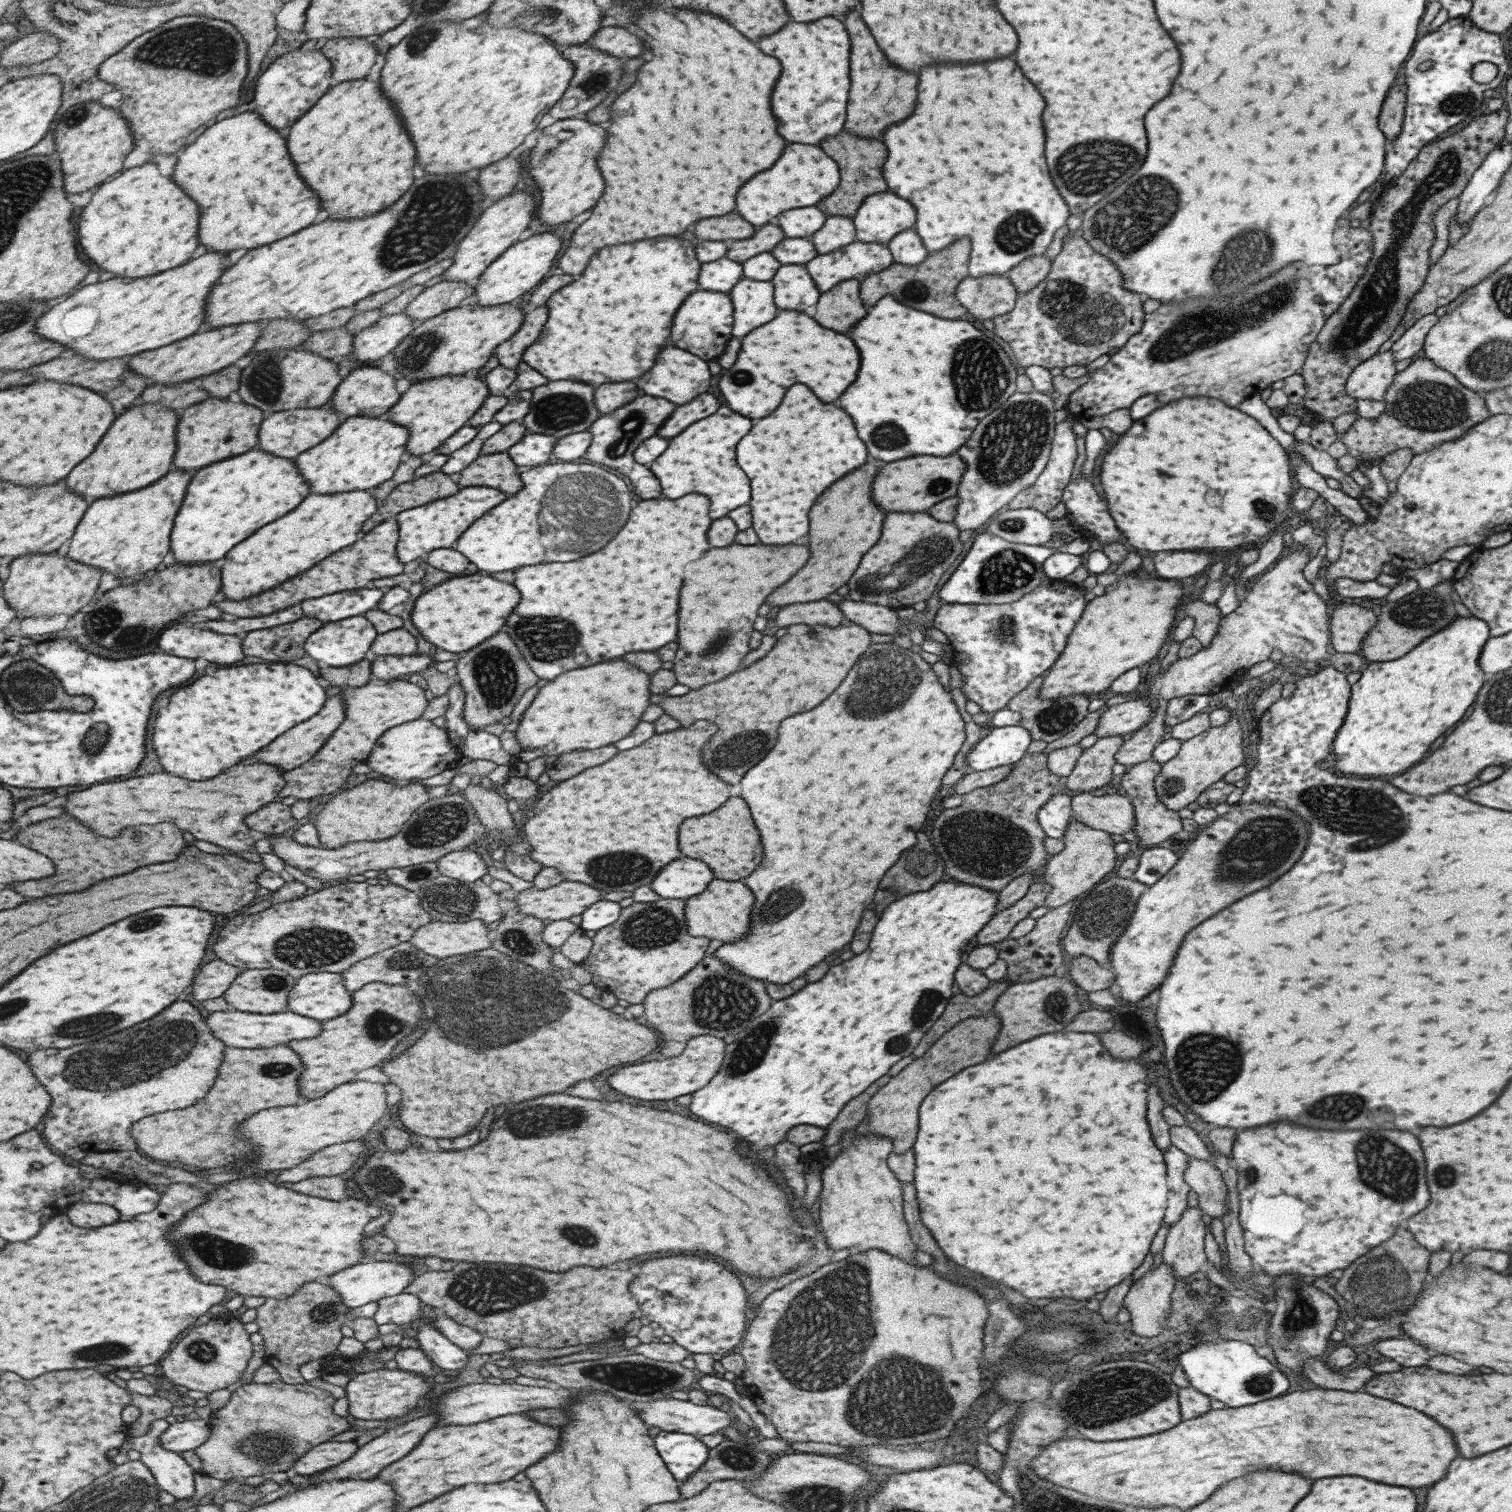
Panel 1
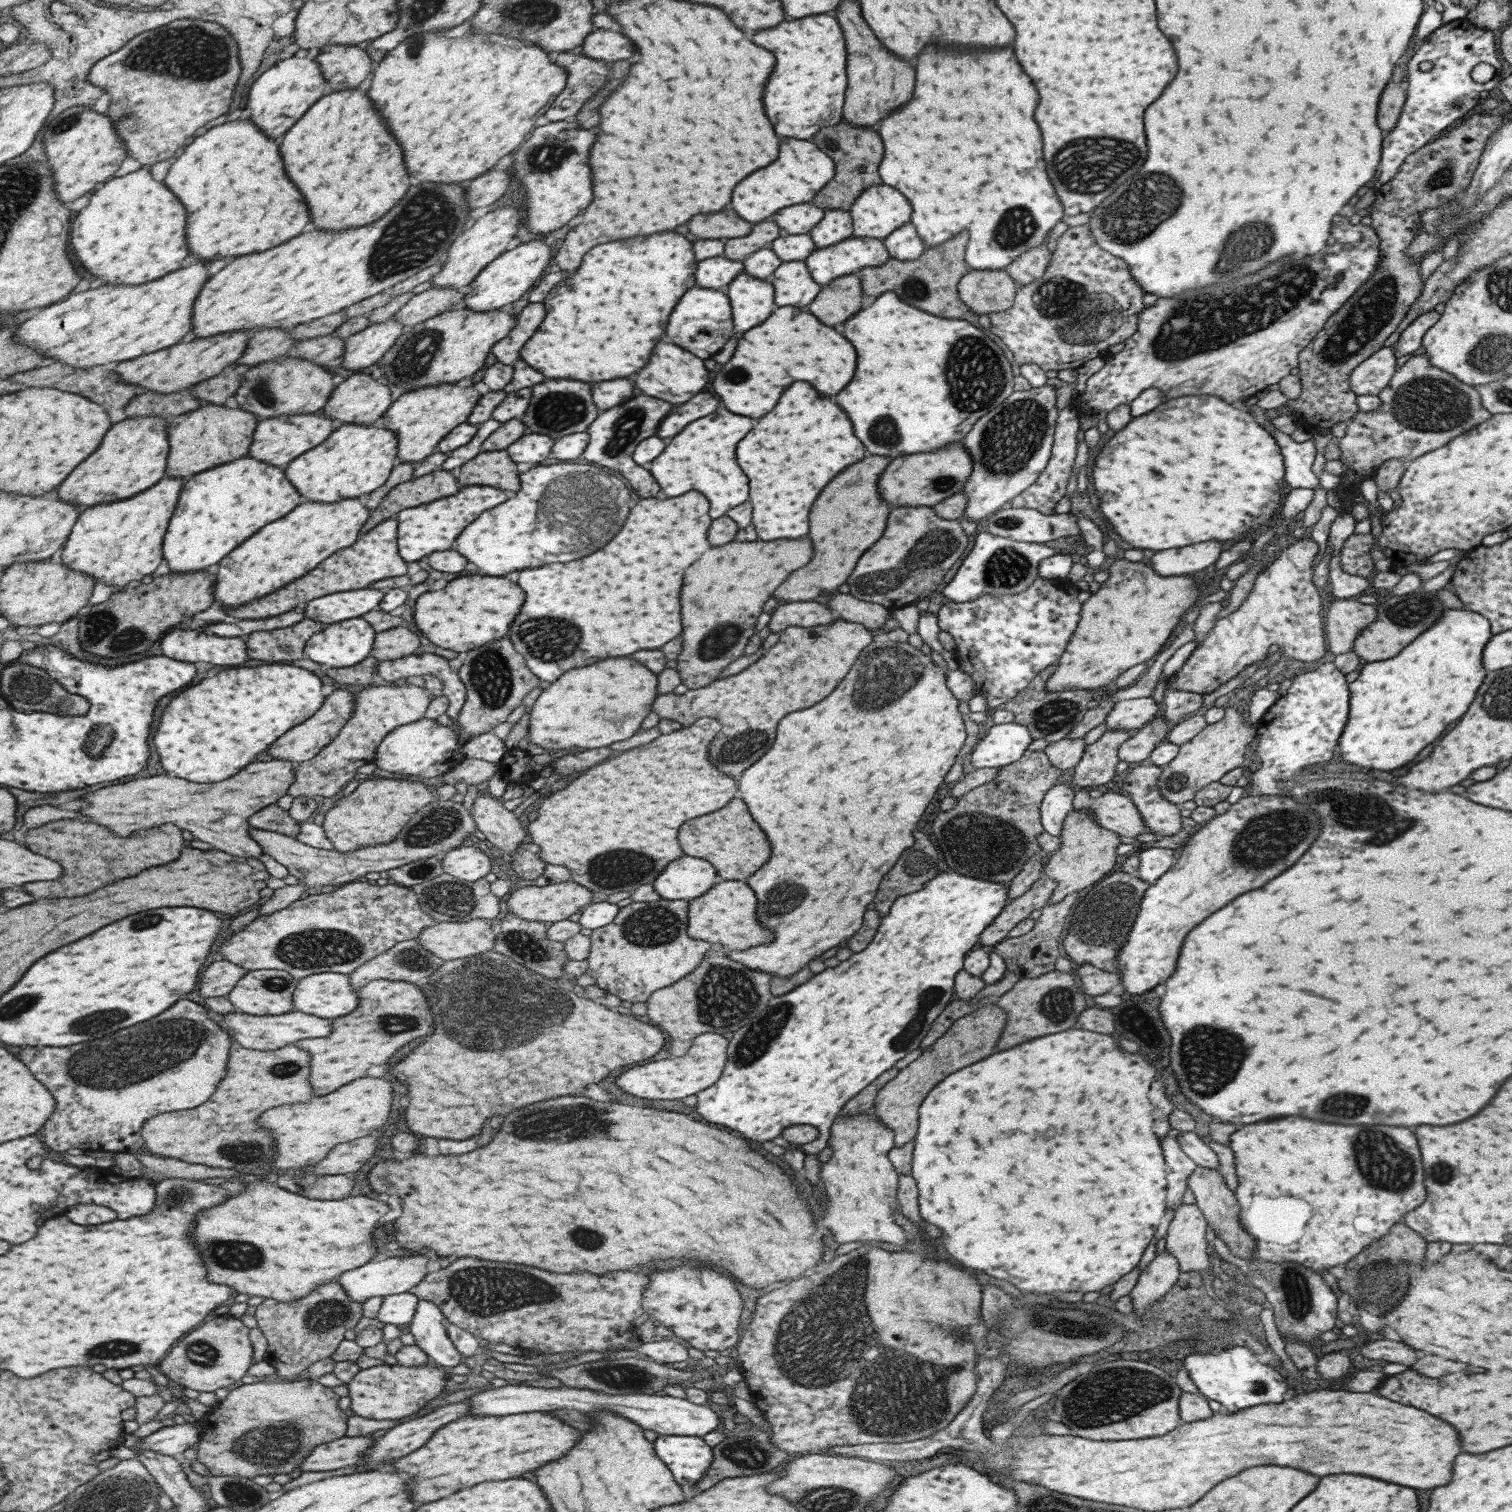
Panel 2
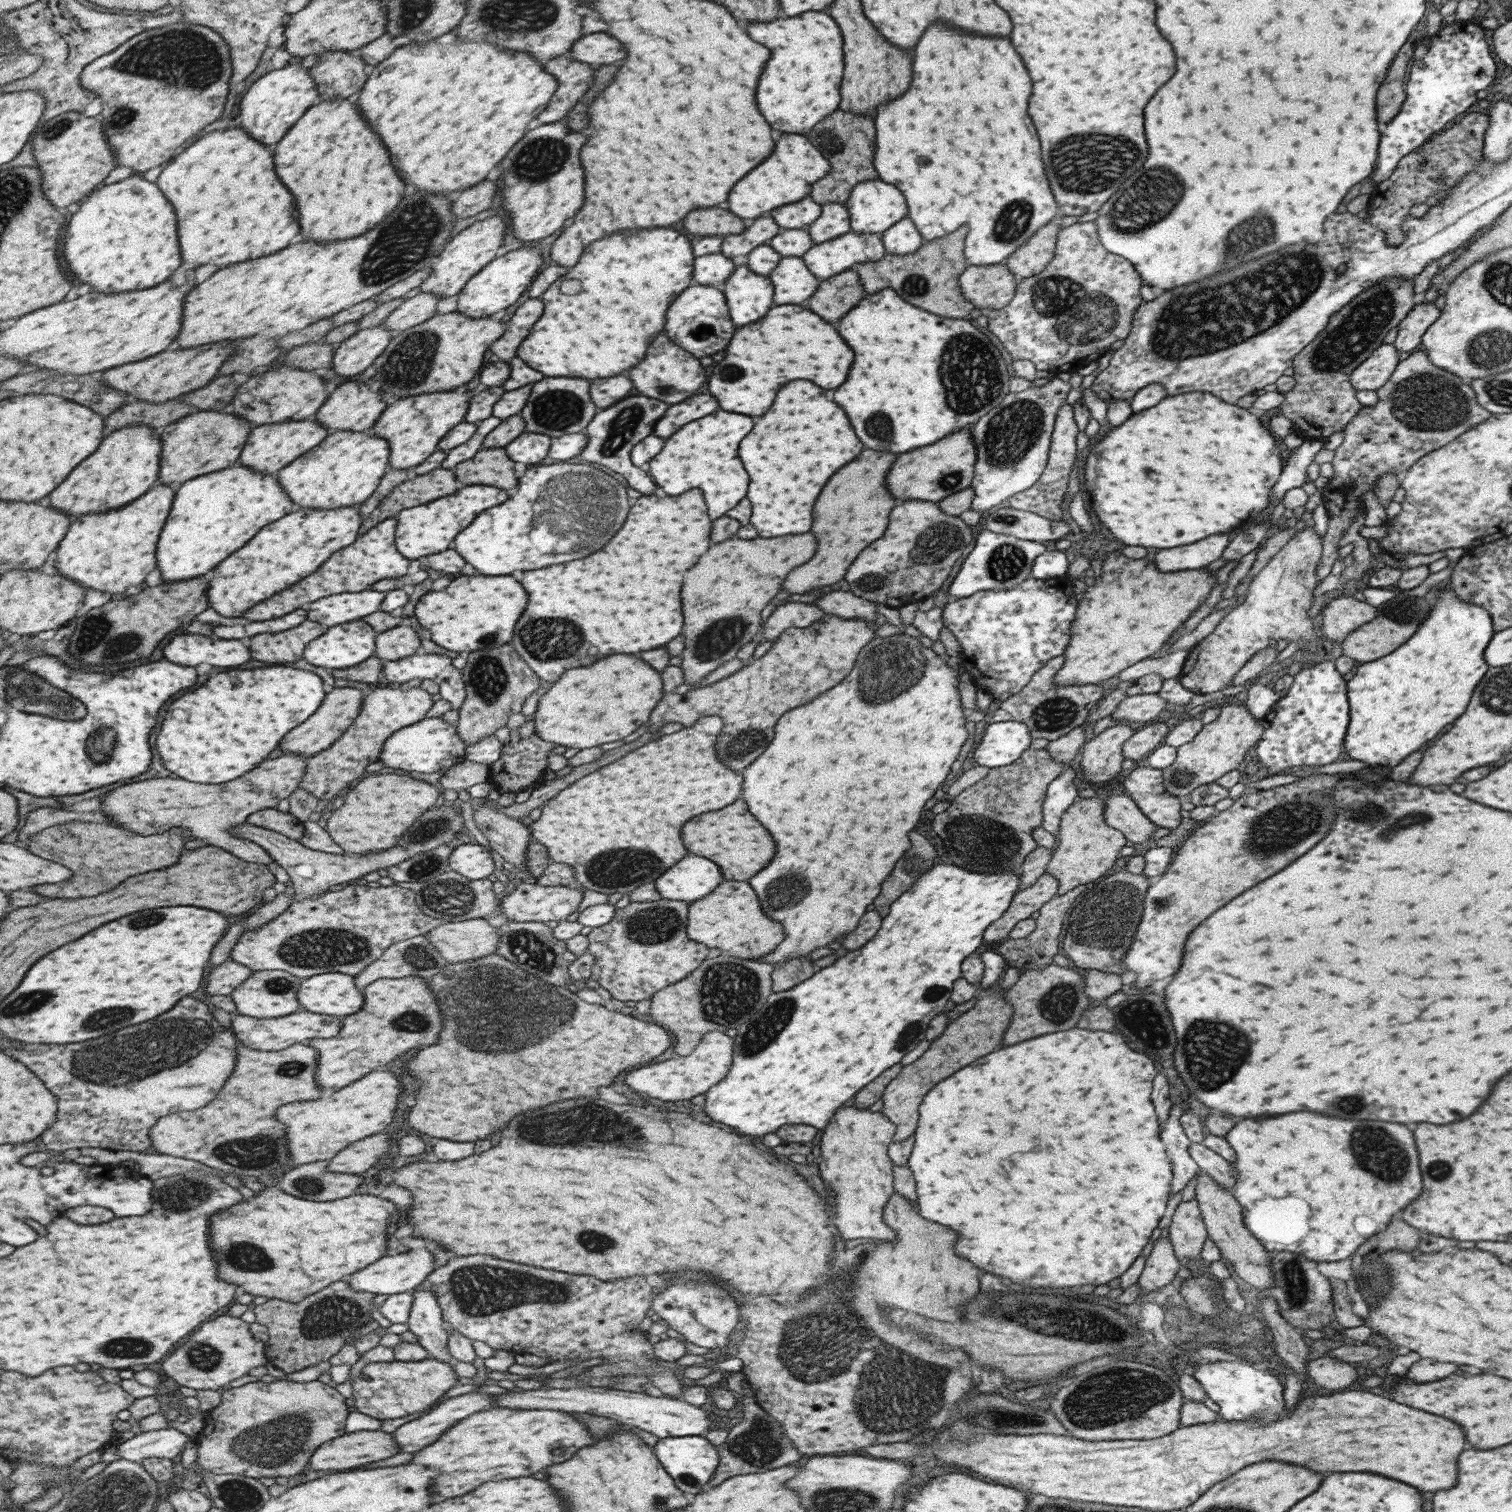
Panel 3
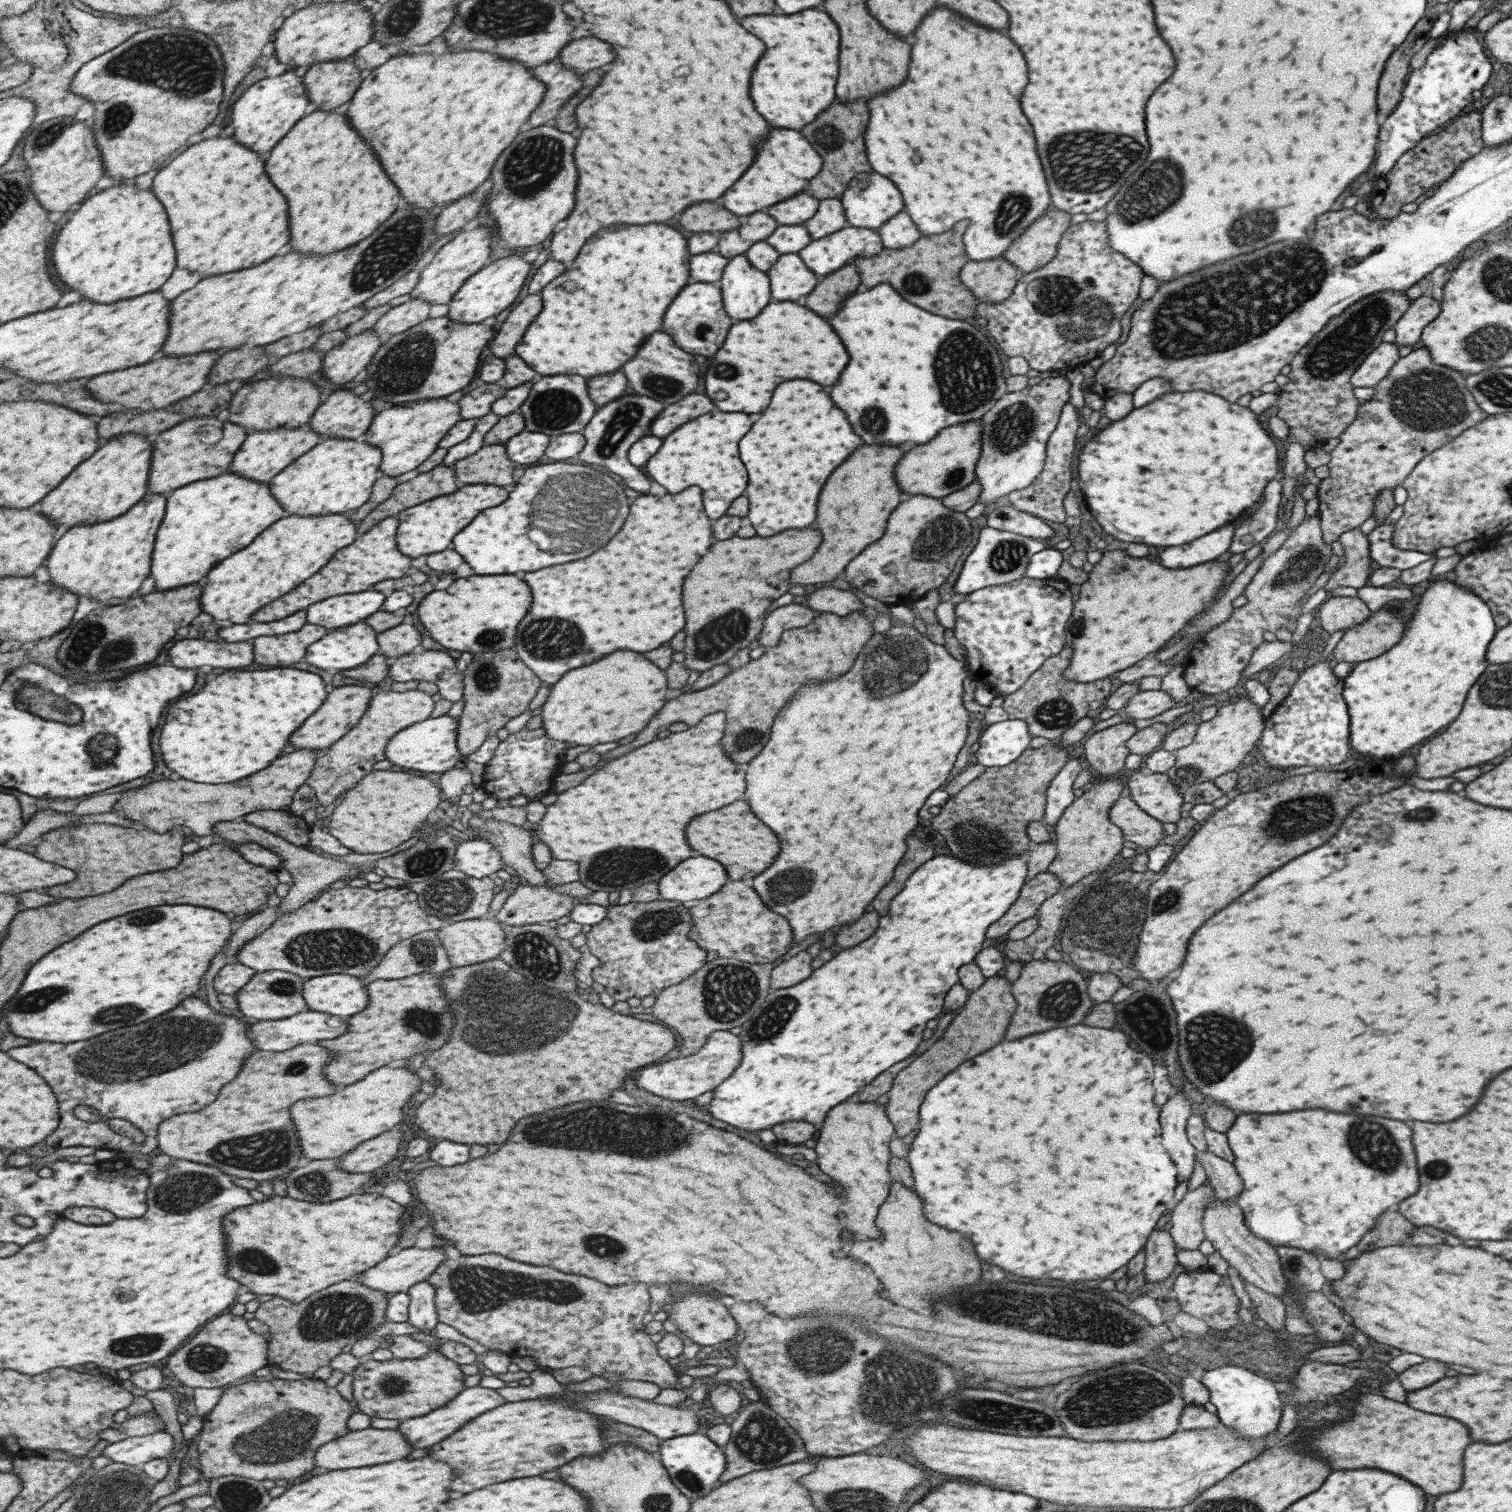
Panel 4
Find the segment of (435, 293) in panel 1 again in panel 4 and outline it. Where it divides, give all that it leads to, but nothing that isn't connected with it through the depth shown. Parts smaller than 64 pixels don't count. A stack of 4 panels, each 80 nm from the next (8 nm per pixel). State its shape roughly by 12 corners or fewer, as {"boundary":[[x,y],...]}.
{"boundary":[[418,298],[391,307],[372,328],[385,342],[429,318]]}

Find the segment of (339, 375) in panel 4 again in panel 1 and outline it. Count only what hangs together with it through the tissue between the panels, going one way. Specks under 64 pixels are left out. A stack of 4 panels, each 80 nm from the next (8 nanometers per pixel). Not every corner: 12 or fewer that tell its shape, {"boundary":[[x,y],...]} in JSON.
{"boundary":[[404,311],[354,336],[361,365],[392,352],[413,328]]}

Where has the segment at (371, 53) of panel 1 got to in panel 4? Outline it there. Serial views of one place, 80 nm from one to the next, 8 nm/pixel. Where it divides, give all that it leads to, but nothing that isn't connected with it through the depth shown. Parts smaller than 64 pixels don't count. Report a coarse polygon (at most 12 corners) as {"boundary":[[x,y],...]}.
{"boundary":[[353,58],[318,62],[303,76],[310,101],[335,110],[361,88]]}

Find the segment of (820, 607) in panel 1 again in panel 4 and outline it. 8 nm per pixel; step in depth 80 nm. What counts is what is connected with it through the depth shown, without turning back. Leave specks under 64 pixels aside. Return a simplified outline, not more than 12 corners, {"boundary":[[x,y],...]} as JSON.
{"boundary":[[801,604],[773,610],[759,632],[759,646],[775,646],[783,630],[809,624],[817,612]]}

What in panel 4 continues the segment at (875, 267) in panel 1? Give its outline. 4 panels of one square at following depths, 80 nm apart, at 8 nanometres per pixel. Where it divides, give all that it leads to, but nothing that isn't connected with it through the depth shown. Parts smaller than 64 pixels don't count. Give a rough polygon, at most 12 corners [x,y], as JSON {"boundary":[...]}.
{"boundary":[[847,225],[796,253],[822,278],[882,247],[875,230]]}

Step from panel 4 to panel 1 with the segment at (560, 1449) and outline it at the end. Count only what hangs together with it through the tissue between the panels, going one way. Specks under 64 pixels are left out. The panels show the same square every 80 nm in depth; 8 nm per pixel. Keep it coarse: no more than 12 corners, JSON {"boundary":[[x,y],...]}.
{"boundary":[[521,1413],[437,1426],[379,1476],[411,1508],[557,1448]]}

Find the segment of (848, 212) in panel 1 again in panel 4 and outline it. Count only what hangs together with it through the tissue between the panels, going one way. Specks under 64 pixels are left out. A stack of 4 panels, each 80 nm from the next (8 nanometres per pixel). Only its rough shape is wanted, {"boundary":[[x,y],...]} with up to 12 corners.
{"boundary":[[865,102],[835,104],[798,130],[822,160],[807,192],[839,199],[871,171]]}

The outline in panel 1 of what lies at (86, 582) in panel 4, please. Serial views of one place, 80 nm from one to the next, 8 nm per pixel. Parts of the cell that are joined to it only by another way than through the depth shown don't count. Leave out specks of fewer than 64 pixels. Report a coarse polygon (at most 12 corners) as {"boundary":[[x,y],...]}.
{"boundary":[[195,472],[92,502],[73,560],[155,572]]}

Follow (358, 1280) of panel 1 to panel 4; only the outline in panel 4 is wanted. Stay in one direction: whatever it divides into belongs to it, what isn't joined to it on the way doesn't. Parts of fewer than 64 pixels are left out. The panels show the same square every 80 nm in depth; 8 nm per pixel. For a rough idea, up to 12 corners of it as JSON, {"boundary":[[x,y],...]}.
{"boundary":[[403,1248],[359,1281],[405,1293],[425,1281],[443,1248]]}

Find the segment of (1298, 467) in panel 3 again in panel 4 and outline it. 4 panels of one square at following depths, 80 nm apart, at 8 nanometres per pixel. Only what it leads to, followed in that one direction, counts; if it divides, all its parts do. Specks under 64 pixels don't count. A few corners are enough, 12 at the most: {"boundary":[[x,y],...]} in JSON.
{"boundary":[[1271,480],[1263,500],[1239,520],[1231,554],[1263,543],[1279,526],[1281,483]]}

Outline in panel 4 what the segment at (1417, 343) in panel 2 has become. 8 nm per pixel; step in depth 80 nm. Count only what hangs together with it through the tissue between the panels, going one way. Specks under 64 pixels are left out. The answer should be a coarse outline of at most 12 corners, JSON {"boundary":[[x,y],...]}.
{"boundary":[[1428,293],[1393,325],[1394,344],[1413,346],[1440,311]]}

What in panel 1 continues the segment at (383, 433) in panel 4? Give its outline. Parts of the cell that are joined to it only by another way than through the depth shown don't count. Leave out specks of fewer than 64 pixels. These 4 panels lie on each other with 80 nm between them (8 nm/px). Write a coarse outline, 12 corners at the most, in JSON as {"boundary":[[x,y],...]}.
{"boundary":[[478,375],[411,384],[387,417],[407,453],[438,449],[489,394]]}

